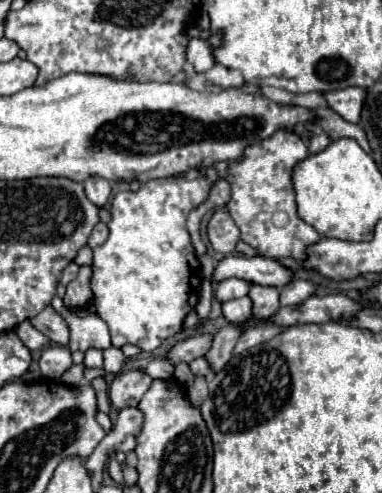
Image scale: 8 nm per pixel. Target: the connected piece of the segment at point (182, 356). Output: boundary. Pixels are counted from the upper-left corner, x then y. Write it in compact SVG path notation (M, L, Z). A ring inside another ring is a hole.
M199 334L199 336L193 336L193 338L187 338L183 342L177 342L167 358L173 362L173 364L179 364L179 362L191 362L199 356L205 356L209 352L209 346L213 346L213 334Z

